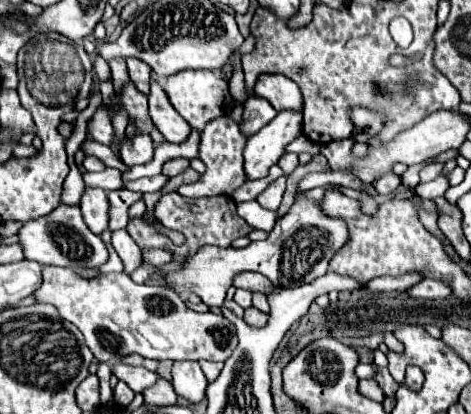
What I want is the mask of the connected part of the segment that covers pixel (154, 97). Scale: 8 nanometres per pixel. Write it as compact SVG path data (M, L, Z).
M151 81L151 91L149 91L149 115L155 123L155 127L163 133L163 137L171 143L179 143L187 139L191 133L189 123L175 111L171 105L167 93L157 81Z

